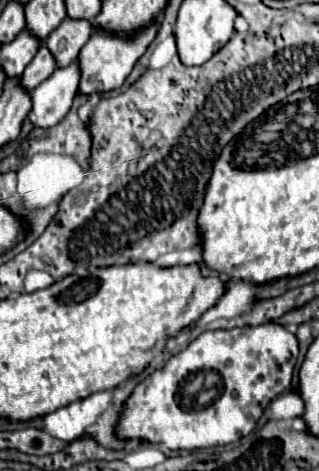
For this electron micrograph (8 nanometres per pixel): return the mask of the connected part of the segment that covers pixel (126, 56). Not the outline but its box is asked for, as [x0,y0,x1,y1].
[79,23,159,93]

